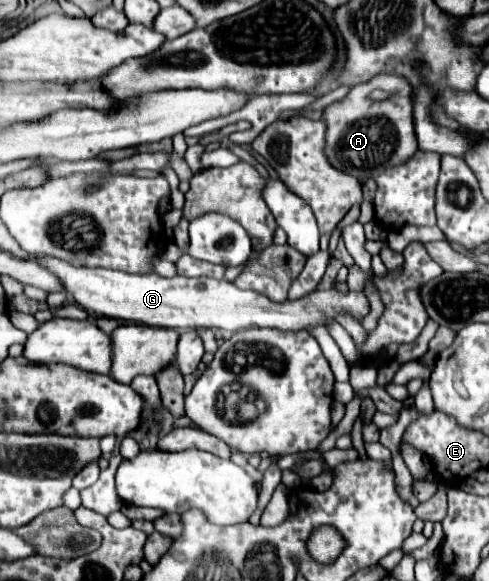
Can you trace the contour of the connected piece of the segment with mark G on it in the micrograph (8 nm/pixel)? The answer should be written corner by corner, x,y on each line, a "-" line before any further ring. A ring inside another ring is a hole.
34,257
34,259
38,261
38,265
50,269
50,273
54,273
62,281
62,285
66,285
66,293
72,297
72,301
76,301
86,311
90,311
90,313
94,311
94,315
112,317
112,319
120,319
120,321
128,321
128,323
142,323
142,325
150,325
150,327
168,327
168,329
220,327
220,329
228,329
228,331
240,331
246,327
274,327
274,329
282,329
282,331
300,331
310,325
326,325
326,319
328,317
336,319
334,315
338,311
350,311
356,321
362,321
370,311
370,305
362,291
356,291
356,293
350,291
350,293
342,295
334,289
328,289
328,291
314,291
298,301
276,303
256,291
242,291
228,281
218,281
218,279
210,279
210,277
190,279
190,277
176,275
176,277
166,279
156,273
138,275
138,273
122,273
122,271
110,271
110,269
74,267
68,261
58,261
58,257

